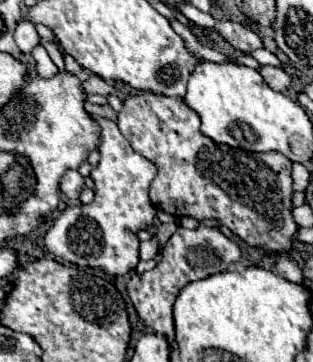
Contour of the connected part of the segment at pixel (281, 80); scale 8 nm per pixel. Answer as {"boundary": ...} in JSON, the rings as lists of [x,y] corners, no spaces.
{"boundary":[[[262,65],[260,75],[262,75],[262,77],[266,79],[266,83],[268,83],[274,91],[278,91],[278,93],[284,93],[284,91],[290,89],[290,85],[292,85],[292,77],[290,77],[286,71],[278,69],[278,67]]]}

